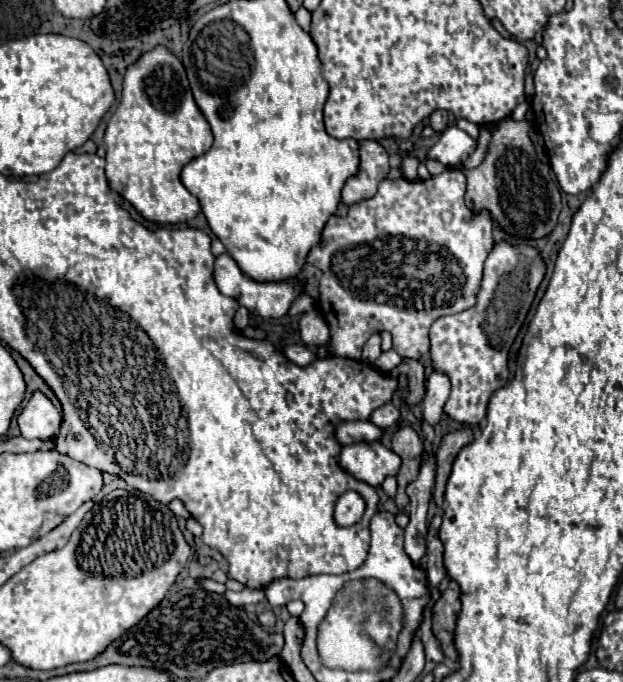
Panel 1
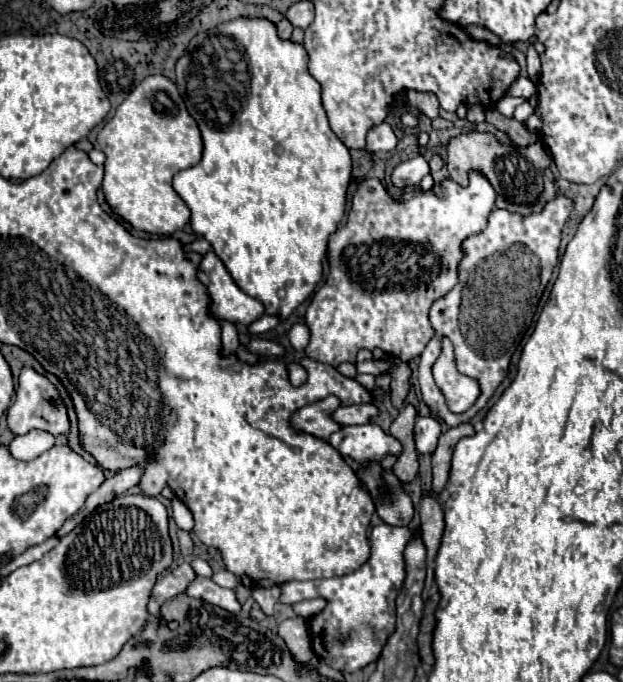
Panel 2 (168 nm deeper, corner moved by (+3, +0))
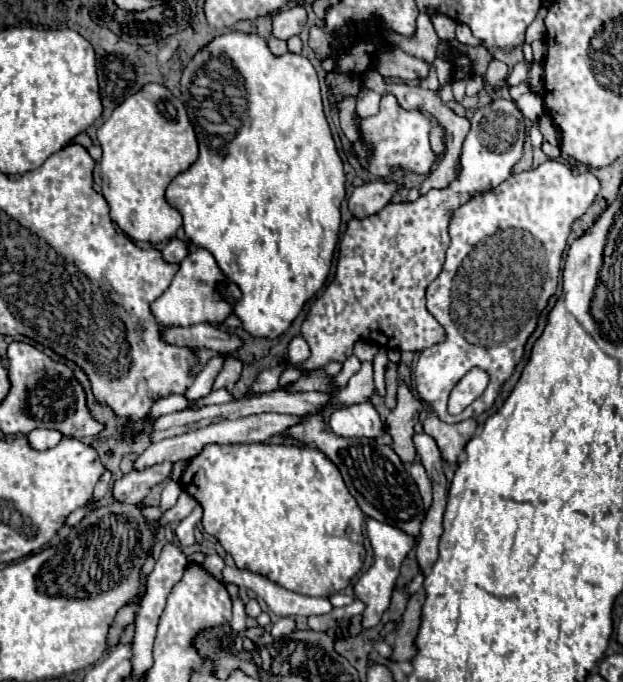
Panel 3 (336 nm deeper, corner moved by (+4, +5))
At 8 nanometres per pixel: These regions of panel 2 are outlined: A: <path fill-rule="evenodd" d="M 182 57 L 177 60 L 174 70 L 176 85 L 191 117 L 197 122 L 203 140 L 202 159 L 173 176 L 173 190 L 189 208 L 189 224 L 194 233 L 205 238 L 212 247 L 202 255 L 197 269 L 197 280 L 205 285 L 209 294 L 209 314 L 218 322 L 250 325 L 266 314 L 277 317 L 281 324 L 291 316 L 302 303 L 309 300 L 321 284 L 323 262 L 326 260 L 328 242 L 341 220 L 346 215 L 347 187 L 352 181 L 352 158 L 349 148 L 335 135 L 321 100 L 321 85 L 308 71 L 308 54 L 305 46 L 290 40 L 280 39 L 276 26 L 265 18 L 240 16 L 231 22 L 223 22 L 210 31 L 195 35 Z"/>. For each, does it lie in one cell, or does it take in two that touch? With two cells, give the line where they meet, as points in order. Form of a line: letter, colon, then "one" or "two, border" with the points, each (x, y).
A: two, border (212, 249), (232, 280), (244, 292), (255, 298), (262, 305), (264, 313)

